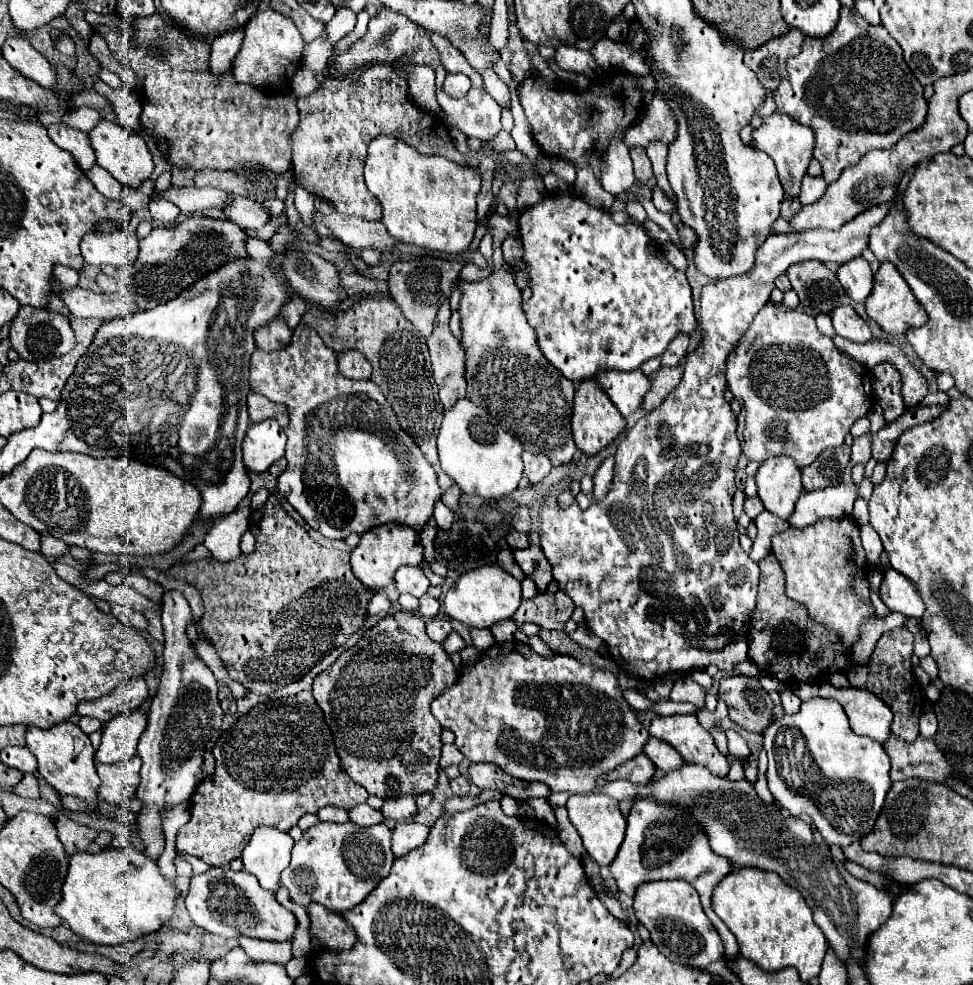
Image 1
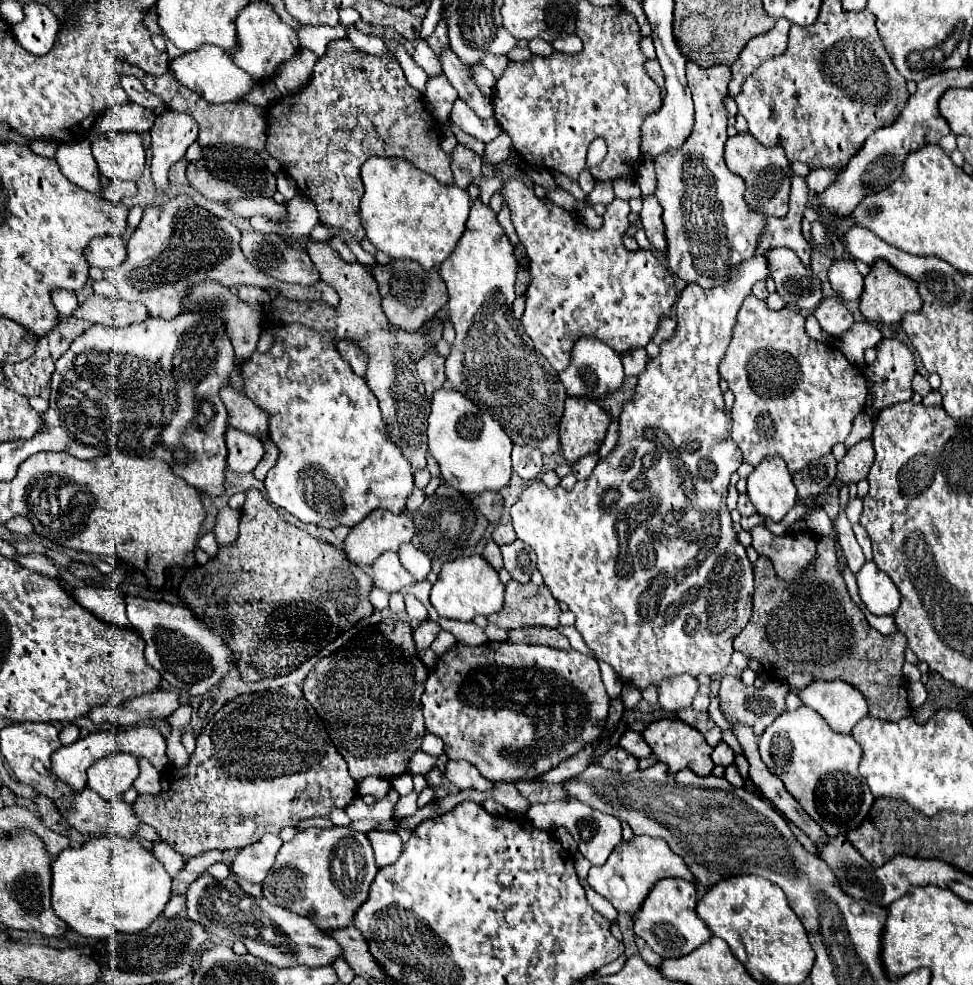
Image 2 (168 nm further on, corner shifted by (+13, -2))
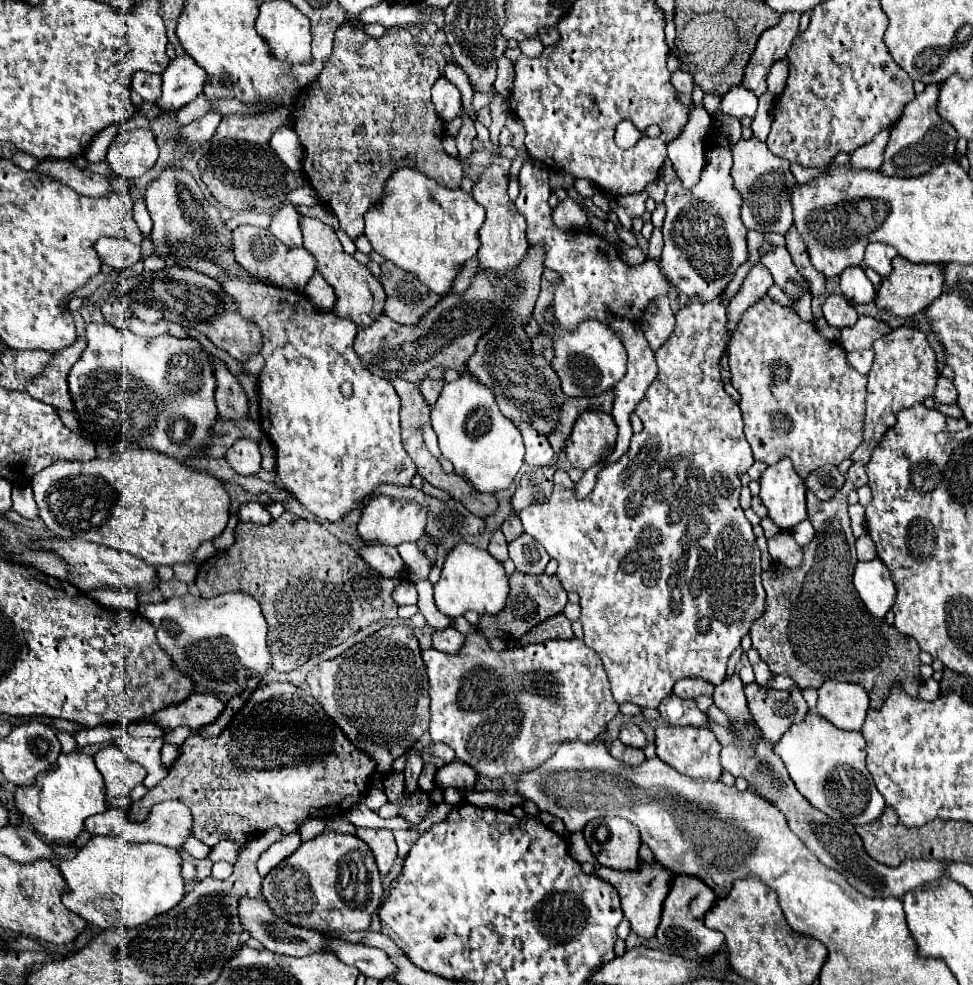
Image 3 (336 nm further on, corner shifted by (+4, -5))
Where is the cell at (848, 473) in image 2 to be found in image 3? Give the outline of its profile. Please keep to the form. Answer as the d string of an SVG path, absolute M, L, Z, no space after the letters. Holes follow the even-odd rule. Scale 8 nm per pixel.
M853 462L849 472L845 474L843 488L829 502L819 502L815 494L807 490L807 512L809 512L809 522L815 528L815 538L807 546L803 546L801 566L787 568L783 564L773 562L771 568L761 574L763 588L767 592L767 604L765 604L763 616L753 622L749 636L753 640L753 646L759 650L761 660L767 662L769 670L773 674L791 676L791 680L801 690L809 686L819 688L825 680L855 682L855 684L861 684L865 692L869 694L871 708L879 708L881 700L885 700L885 694L889 692L889 686L893 682L901 682L907 694L917 696L917 690L921 684L921 674L919 674L921 650L913 638L899 634L897 628L887 624L885 620L873 618L865 610L857 590L853 590L853 584L851 584L857 556L855 556L855 536L851 532L849 512L847 512L847 494L849 490L859 488L865 482L867 482L865 464Z

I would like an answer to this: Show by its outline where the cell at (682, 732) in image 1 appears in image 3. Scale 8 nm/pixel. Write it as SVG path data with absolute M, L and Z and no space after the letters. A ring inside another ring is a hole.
M663 724L655 730L657 738L657 756L669 764L671 768L675 768L677 772L681 772L683 776L689 776L691 780L719 780L721 778L721 764L719 764L719 750L721 744L717 742L715 734L709 728L697 728L697 726L685 726L685 728L675 728L669 724Z

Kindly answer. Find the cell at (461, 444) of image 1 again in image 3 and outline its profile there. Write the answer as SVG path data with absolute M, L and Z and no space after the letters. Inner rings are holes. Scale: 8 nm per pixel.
M469 374L443 386L435 406L431 406L431 424L439 438L441 454L453 462L455 474L465 478L479 492L499 492L511 486L517 476L525 446L521 432L497 408L495 396Z

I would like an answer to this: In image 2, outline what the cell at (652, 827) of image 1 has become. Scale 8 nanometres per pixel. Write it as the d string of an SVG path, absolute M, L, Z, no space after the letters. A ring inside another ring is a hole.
M634 835L630 841L622 841L602 867L592 867L588 871L590 887L604 895L616 907L616 911L624 913L634 913L640 907L640 901L644 901L644 897L652 889L652 885L664 877L680 877L684 881L696 883L696 877L690 873L684 859L676 855L666 841L646 835Z

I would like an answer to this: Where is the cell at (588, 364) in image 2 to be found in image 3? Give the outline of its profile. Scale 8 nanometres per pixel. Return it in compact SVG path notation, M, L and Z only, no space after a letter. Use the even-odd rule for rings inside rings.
M551 308L543 310L543 320L545 320L545 326L541 328L541 332L549 336L553 342L555 358L551 366L561 380L561 390L565 396L569 398L599 396L605 390L611 390L613 382L617 382L617 378L625 374L627 354L621 340L617 338L617 334L613 334L609 326L601 324L599 320L583 320L573 330L567 330L567 328L561 328L559 322L553 318Z

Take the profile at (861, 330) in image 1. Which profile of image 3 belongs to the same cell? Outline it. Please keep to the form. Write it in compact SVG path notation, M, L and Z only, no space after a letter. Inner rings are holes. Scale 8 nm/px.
M829 296L823 304L823 316L829 322L829 326L833 328L845 328L845 326L853 326L857 322L857 312L853 308L853 304L849 300L845 300L843 296Z

